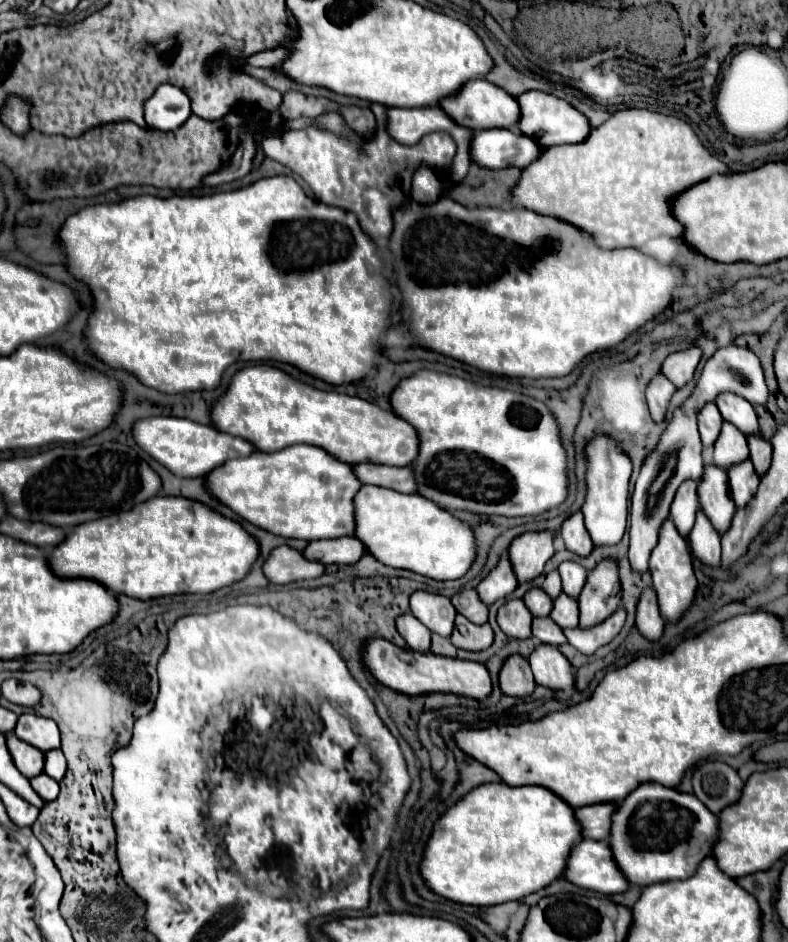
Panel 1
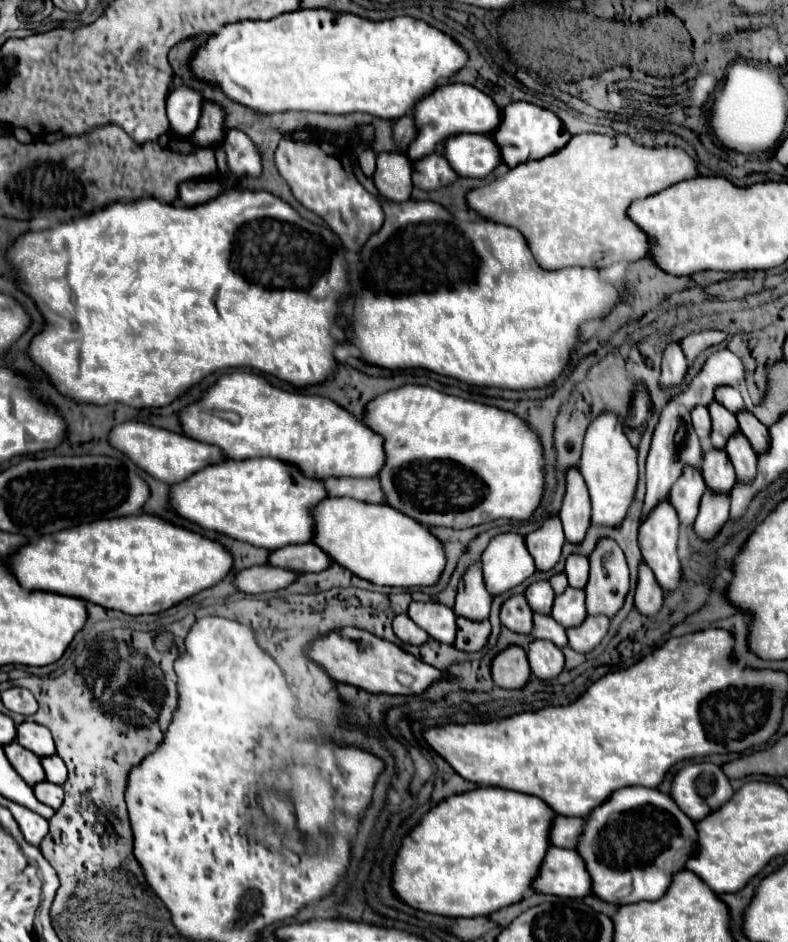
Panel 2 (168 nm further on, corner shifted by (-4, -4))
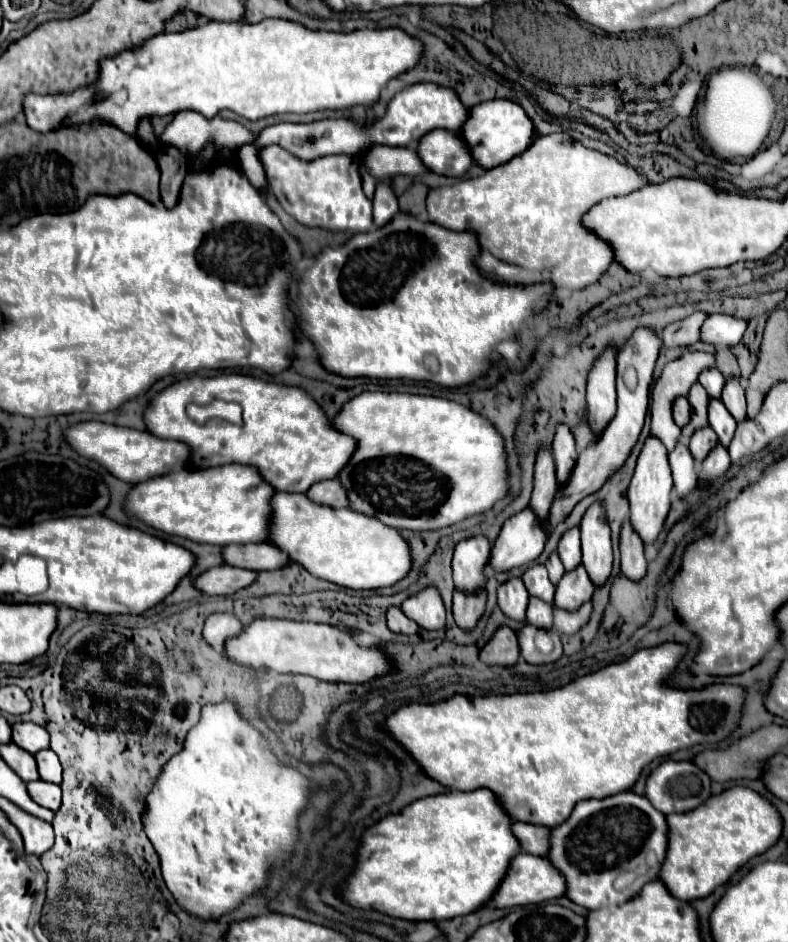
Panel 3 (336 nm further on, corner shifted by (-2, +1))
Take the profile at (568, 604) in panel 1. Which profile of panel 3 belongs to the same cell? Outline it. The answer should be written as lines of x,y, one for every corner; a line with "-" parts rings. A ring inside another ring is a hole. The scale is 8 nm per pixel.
579,565
575,571
565,571
563,579
557,583
555,593
555,605
565,611
575,611
581,603
589,601
595,591
595,585
591,585
591,579
583,565

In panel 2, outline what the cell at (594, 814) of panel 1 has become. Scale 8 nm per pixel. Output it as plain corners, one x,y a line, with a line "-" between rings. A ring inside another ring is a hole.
557,816
551,828
551,844
561,848
577,848
577,840
581,838
583,826
585,826
585,818

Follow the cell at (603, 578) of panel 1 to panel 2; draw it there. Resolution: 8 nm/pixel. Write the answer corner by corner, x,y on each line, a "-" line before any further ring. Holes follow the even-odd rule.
603,538
603,540
599,540
593,554
589,556
589,562
591,562
591,572
589,572
589,582
585,586
587,614
589,616
605,614
605,616
613,618
621,610
625,596
629,592
629,568
627,568
627,562
625,562
625,554
617,546
615,540

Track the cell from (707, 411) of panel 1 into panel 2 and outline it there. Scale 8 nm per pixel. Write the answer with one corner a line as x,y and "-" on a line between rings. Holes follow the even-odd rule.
697,406
693,410
693,426
695,426
695,432
699,434
701,440
707,440
709,438
709,432
711,432
711,416
709,416
709,410
705,406

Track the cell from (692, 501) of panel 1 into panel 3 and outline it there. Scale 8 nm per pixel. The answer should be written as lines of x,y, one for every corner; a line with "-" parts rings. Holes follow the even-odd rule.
679,443
679,447
675,447
673,451
669,451
669,465
673,471
675,495
683,497
691,493
697,483
697,473
695,473
695,461
683,443

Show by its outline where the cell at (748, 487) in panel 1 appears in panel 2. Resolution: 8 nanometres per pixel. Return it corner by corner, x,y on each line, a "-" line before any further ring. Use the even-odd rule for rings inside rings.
737,434
727,442
725,452
729,454
729,458
731,458
733,466
735,466
737,480
741,484
751,484
755,480
755,476
757,476
757,456
751,450
749,440
743,434

